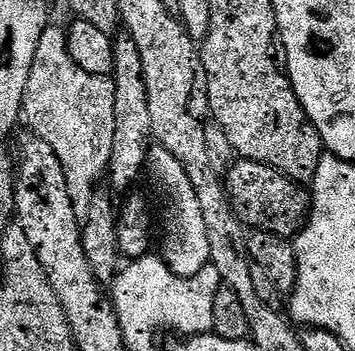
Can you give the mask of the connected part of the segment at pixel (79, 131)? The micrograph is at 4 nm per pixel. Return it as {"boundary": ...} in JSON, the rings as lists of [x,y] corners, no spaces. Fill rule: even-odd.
{"boundary":[[[48,23],[44,25],[41,31],[41,39],[37,39],[37,51],[33,55],[33,67],[29,67],[29,79],[25,83],[25,91],[23,92],[23,107],[21,110],[22,116],[27,117],[27,125],[32,134],[41,139],[45,139],[45,143],[49,143],[49,147],[53,147],[53,151],[57,155],[57,159],[61,159],[61,167],[65,171],[65,179],[67,180],[67,186],[69,187],[69,199],[73,203],[75,208],[75,214],[80,219],[86,217],[87,208],[92,199],[95,198],[97,192],[97,186],[99,180],[104,180],[107,164],[109,163],[109,155],[113,151],[113,131],[115,130],[115,120],[113,119],[113,99],[115,98],[115,82],[110,76],[102,77],[101,75],[91,75],[90,73],[83,71],[81,67],[77,65],[70,57],[70,53],[67,50],[67,35],[68,30],[54,23]]]}

